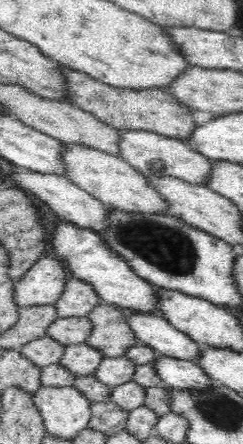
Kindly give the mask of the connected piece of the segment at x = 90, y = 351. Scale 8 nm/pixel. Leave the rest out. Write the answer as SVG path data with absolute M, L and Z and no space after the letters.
M86 342L65 346L64 353L58 364L64 366L77 376L94 374L104 354Z

